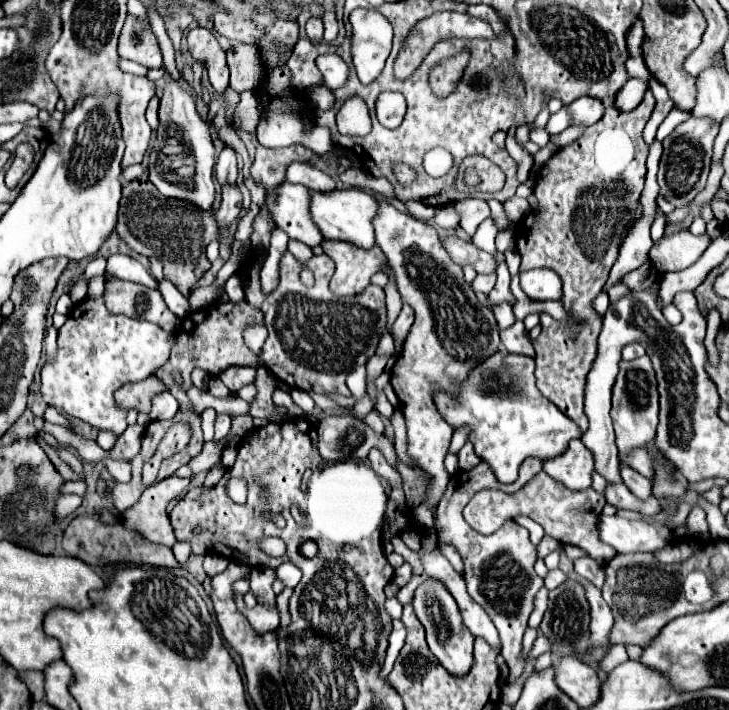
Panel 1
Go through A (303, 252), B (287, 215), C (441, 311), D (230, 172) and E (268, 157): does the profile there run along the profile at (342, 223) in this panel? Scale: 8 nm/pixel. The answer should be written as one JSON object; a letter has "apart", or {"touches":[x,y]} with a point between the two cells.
{"A":"apart","B":{"touches":[312,218]},"C":{"touches":[372,224]},"D":"apart","E":"apart"}

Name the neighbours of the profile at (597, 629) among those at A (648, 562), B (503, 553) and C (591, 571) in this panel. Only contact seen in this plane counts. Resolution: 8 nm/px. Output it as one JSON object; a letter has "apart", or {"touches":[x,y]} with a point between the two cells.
{"A":{"touches":[612,615]},"B":"apart","C":{"touches":[587,579]}}

